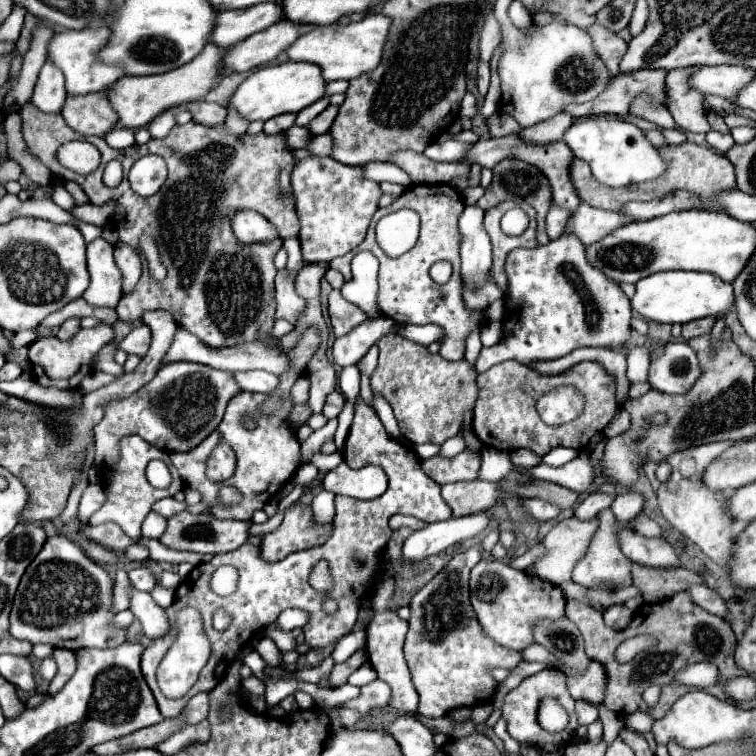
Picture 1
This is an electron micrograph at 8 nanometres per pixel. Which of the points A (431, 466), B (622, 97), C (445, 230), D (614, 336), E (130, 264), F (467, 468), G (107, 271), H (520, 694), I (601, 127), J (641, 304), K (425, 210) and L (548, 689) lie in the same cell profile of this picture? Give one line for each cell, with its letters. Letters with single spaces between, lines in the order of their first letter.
A F
B
C K
D
E
G
H L
I
J

